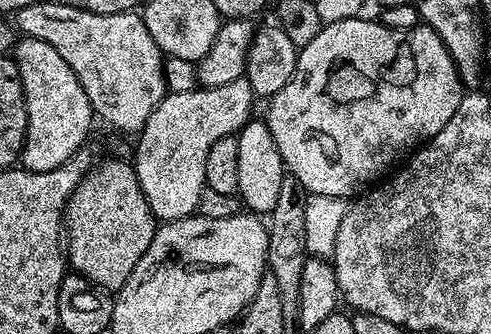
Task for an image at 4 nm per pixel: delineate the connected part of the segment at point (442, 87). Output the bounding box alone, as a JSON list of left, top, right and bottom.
[263,16,463,200]

